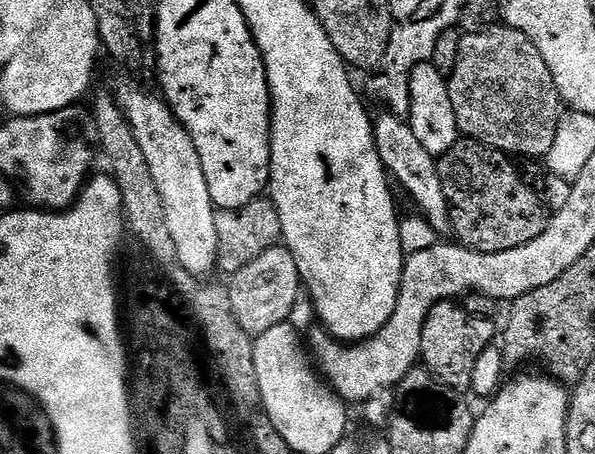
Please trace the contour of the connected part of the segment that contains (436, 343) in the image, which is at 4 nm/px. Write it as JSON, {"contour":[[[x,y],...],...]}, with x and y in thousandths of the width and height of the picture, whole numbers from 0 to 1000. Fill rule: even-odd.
{"contour":[[[771,663],[739,665],[716,696],[716,714],[709,722],[709,791],[711,813],[723,817],[736,839],[760,859],[787,863],[797,837],[797,802],[817,767],[829,760],[837,736],[837,718],[829,703],[790,696]]]}

